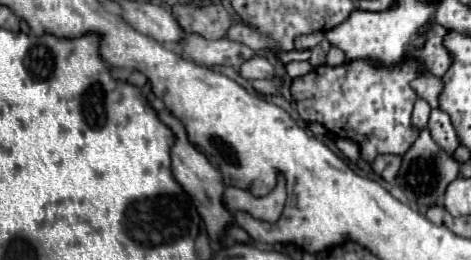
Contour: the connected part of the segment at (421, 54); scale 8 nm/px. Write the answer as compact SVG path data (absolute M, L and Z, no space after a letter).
M433 25L433 27L435 29L427 33L427 47L423 47L423 51L411 51L407 55L415 55L415 59L423 59L423 63L431 67L431 75L443 77L453 63L453 55L443 47L443 39L447 31L439 25Z

